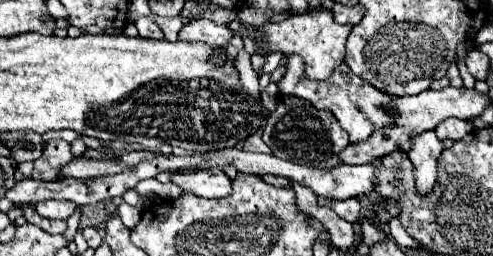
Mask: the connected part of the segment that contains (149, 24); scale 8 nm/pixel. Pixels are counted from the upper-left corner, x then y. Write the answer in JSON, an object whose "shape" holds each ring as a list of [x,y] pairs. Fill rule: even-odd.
{"shape":[[[139,17],[135,21],[135,27],[139,29],[139,37],[147,37],[147,39],[161,39],[163,37],[163,31],[159,29],[159,25],[151,17]]]}

